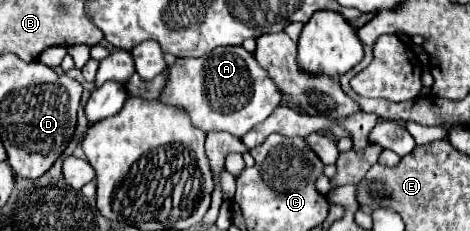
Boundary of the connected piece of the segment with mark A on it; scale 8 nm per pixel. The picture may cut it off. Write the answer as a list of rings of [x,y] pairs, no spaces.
[[[217,47],[213,53],[199,59],[179,59],[167,67],[169,81],[161,95],[161,101],[185,109],[191,115],[193,125],[207,131],[227,131],[235,137],[243,137],[257,123],[265,121],[283,95],[275,89],[273,81],[265,77],[265,71],[257,67],[257,61],[243,47]]]

